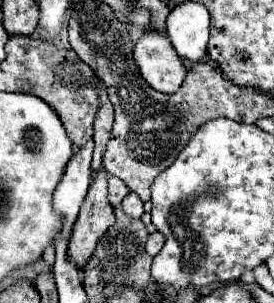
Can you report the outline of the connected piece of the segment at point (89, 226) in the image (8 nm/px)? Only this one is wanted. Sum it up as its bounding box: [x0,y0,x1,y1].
[67,170,115,270]

